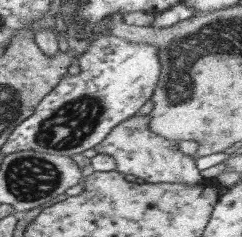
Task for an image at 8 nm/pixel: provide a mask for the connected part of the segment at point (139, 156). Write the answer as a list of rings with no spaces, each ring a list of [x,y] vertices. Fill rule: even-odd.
[[[132,114],[130,118],[121,121],[106,134],[102,143],[94,146],[96,154],[109,154],[114,158],[114,170],[119,173],[132,174],[135,178],[144,180],[146,184],[182,184],[196,186],[201,182],[198,169],[194,166],[195,158],[178,152],[174,140],[166,140],[148,130],[150,114]]]

